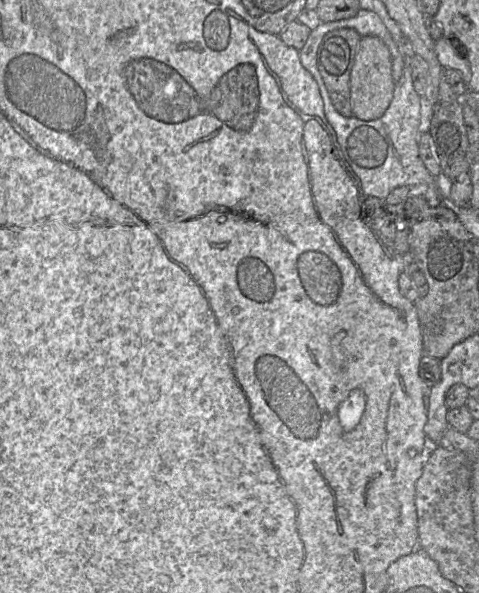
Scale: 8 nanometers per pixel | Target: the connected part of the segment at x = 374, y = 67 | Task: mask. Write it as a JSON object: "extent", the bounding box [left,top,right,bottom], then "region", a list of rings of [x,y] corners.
{"extent":[350,37,395,120],"region":[[[361,37],[350,74],[350,95],[353,116],[361,120],[380,118],[393,98],[395,81],[388,47],[377,37]]]}

